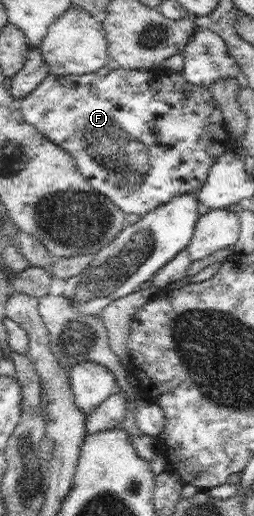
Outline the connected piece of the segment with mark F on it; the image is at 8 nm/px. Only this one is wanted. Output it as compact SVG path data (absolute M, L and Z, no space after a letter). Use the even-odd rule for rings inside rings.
M121 66L113 70L112 68L104 67L98 72L84 75L50 74L40 88L37 88L32 95L20 99L19 104L30 124L36 125L36 128L50 140L55 141L62 148L68 149L68 152L75 156L75 159L79 161L79 167L82 172L92 181L93 186L98 191L111 196L112 200L115 200L116 204L119 204L119 207L124 209L124 212L138 214L141 217L155 211L159 206L172 202L177 196L182 196L189 192L199 194L208 184L212 167L232 148L230 142L231 133L229 132L225 112L220 108L218 100L214 98L211 87L194 84L191 80L188 80L184 70L172 73L162 66L148 70L134 70Z

